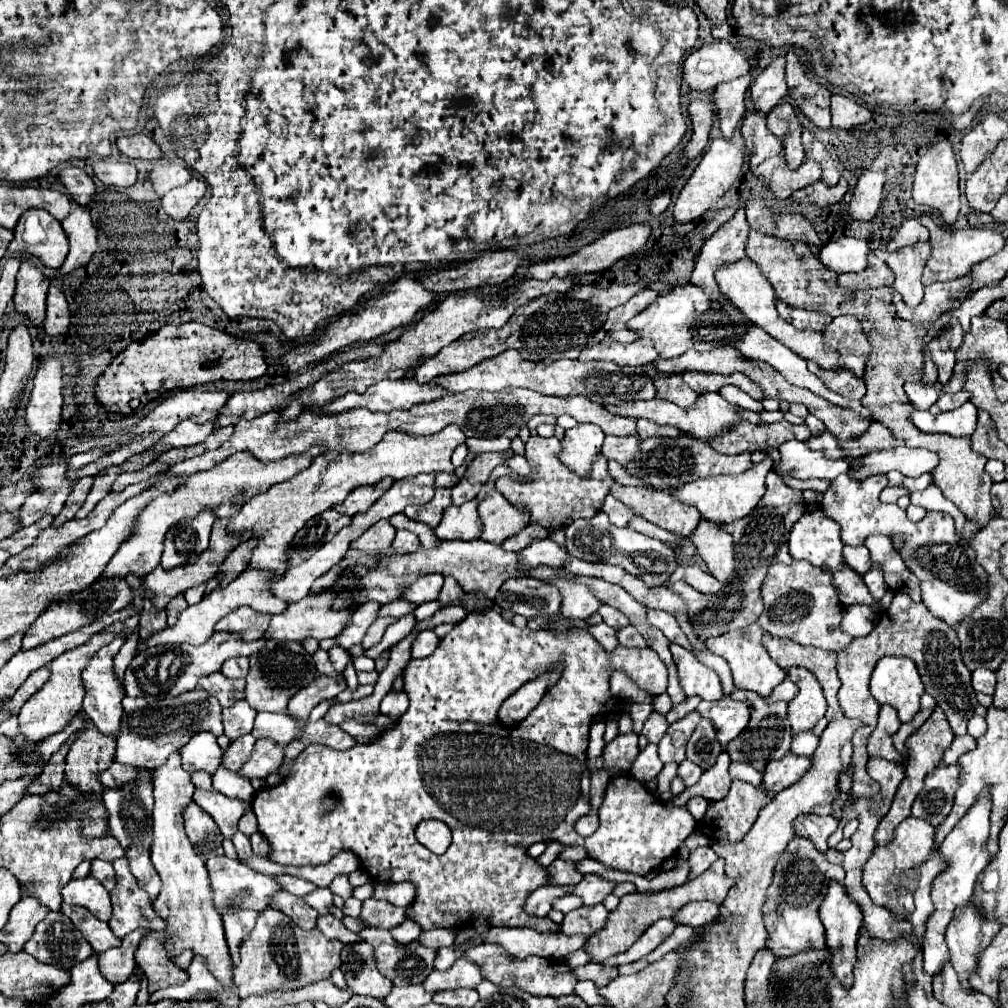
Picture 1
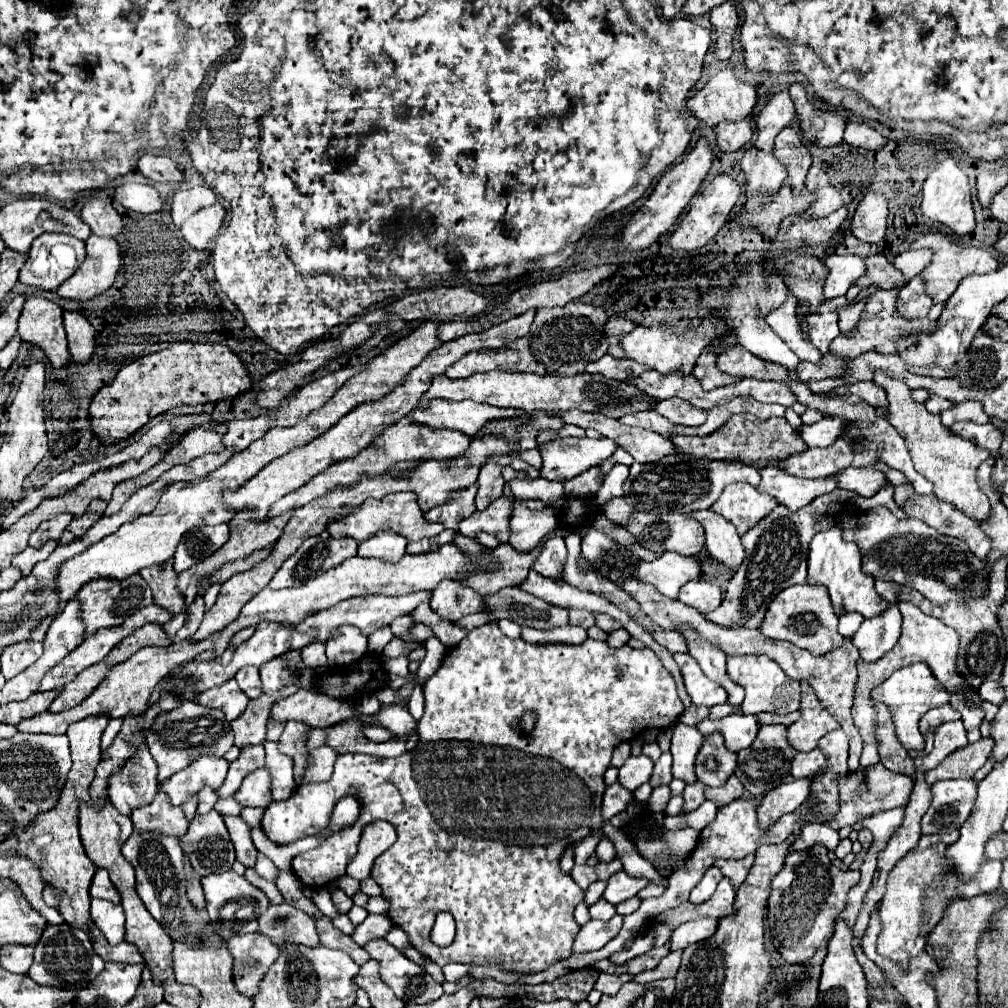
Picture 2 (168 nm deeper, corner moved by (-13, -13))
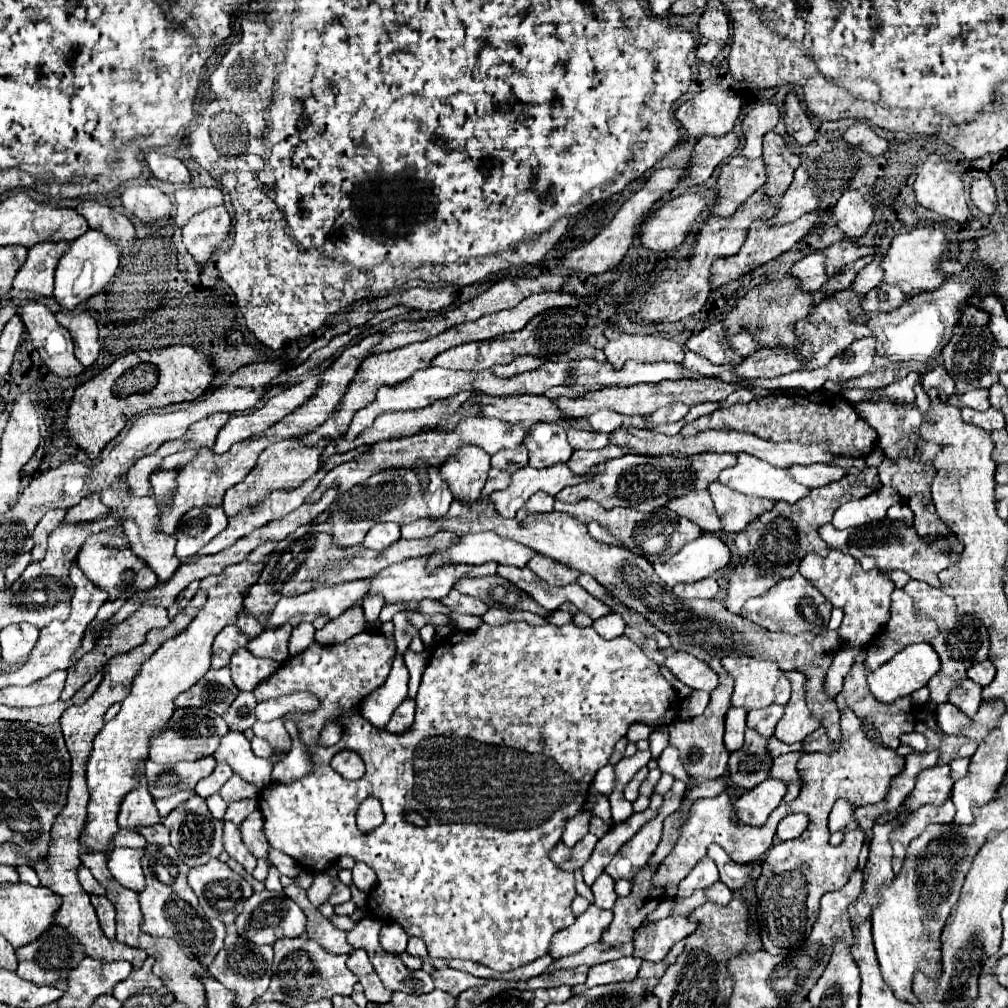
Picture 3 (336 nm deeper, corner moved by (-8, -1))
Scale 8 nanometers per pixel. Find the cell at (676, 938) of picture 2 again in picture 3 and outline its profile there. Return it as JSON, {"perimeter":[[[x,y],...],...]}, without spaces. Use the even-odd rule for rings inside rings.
{"perimeter":[[[668,916],[664,920],[642,924],[634,934],[634,956],[660,962],[668,950],[698,928],[688,916]]]}

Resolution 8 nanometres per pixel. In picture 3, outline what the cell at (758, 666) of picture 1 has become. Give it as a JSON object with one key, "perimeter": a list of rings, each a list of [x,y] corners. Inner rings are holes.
{"perimeter":[[[722,658],[722,666],[726,672],[734,678],[734,694],[732,694],[732,706],[742,706],[746,710],[754,708],[766,708],[770,704],[786,704],[790,698],[790,680],[786,678],[786,672],[780,670],[776,660],[764,660],[764,658]]]}

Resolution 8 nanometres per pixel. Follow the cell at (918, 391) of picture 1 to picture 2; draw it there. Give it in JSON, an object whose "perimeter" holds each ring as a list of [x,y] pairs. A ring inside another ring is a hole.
{"perimeter":[[[931,394],[929,400],[925,400],[925,406],[927,406],[927,410],[929,410],[931,414],[939,414],[939,412],[951,408],[953,402],[947,400],[947,398],[941,398],[941,396],[937,396],[937,394]]]}

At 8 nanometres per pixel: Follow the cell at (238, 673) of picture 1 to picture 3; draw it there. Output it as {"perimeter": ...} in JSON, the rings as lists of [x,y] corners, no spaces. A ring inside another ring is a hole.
{"perimeter":[[[238,648],[232,654],[230,660],[230,670],[232,670],[232,680],[238,686],[238,690],[254,690],[260,682],[276,674],[280,664],[274,660],[260,660],[248,652],[248,648]]]}

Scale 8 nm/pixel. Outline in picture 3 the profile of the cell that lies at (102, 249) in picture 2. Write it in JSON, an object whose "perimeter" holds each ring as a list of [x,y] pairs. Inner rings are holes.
{"perimeter":[[[98,230],[84,232],[80,238],[76,238],[72,242],[70,250],[66,252],[66,256],[60,258],[60,262],[56,266],[54,298],[66,310],[76,308],[80,302],[84,302],[86,298],[90,298],[106,288],[110,278],[116,274],[118,264],[120,264],[120,246],[112,238],[104,236]]]}

